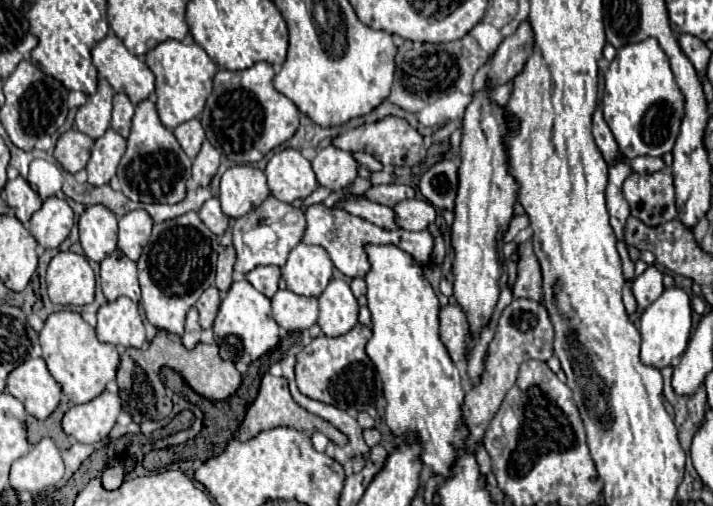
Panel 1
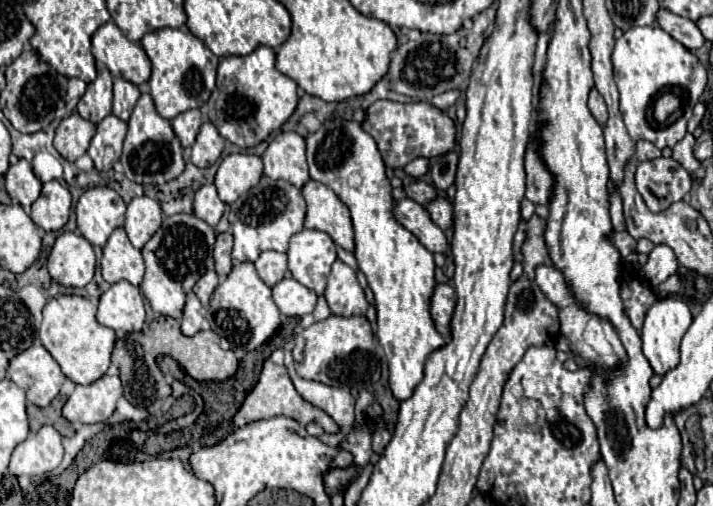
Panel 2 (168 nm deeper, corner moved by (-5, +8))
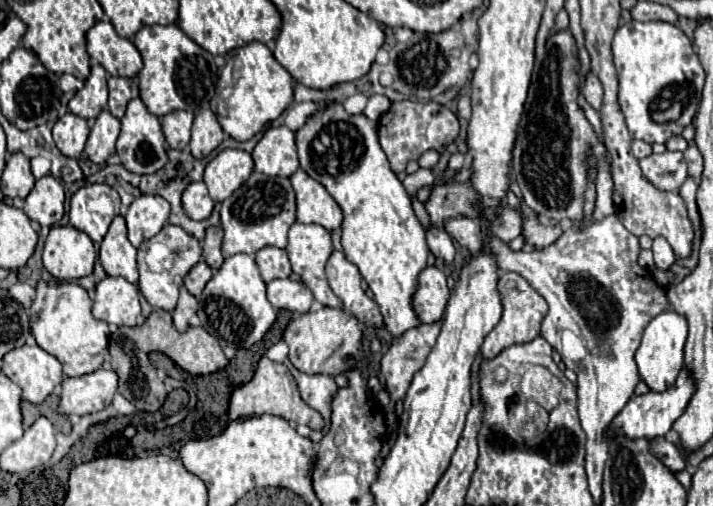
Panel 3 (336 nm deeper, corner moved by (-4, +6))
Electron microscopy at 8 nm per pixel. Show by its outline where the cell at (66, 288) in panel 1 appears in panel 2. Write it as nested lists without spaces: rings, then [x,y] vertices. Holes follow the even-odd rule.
[[[63,232],[47,260],[49,274],[55,282],[67,288],[83,288],[95,274],[93,246],[75,232]]]

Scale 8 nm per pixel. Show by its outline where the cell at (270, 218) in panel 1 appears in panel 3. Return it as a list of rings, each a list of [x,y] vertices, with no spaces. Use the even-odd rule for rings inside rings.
[[[252,172],[250,178],[230,198],[222,202],[220,222],[224,230],[224,240],[222,240],[224,256],[232,256],[240,252],[256,254],[266,244],[284,248],[288,230],[296,222],[296,198],[290,180]]]

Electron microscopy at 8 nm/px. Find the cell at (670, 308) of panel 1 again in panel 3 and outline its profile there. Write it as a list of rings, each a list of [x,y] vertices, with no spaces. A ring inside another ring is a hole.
[[[668,310],[658,314],[644,330],[644,338],[640,348],[636,350],[636,364],[638,364],[638,372],[640,378],[648,384],[648,388],[652,392],[662,392],[668,390],[674,382],[678,372],[682,370],[682,362],[684,362],[684,342],[686,342],[686,318],[682,318],[678,312]]]

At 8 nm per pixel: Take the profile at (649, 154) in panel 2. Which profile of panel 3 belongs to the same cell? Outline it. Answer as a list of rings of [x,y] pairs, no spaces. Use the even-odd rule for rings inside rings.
[[[634,140],[632,142],[632,154],[640,160],[640,158],[646,158],[652,154],[652,146],[648,142],[642,142],[642,140]]]

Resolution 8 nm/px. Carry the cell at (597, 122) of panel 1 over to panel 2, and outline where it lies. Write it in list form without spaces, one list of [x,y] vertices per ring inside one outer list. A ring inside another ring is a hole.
[[[593,88],[591,90],[591,94],[589,94],[589,110],[591,110],[591,114],[595,116],[595,120],[601,124],[601,126],[605,126],[607,124],[607,104],[605,104],[605,100],[603,100],[603,96],[599,96],[599,92]]]

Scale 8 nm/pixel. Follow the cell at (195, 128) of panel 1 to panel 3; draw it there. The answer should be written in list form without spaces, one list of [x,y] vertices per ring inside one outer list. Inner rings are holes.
[[[174,110],[166,116],[162,116],[162,132],[166,138],[166,144],[170,148],[184,148],[190,142],[190,128],[192,128],[194,114],[186,110]]]

